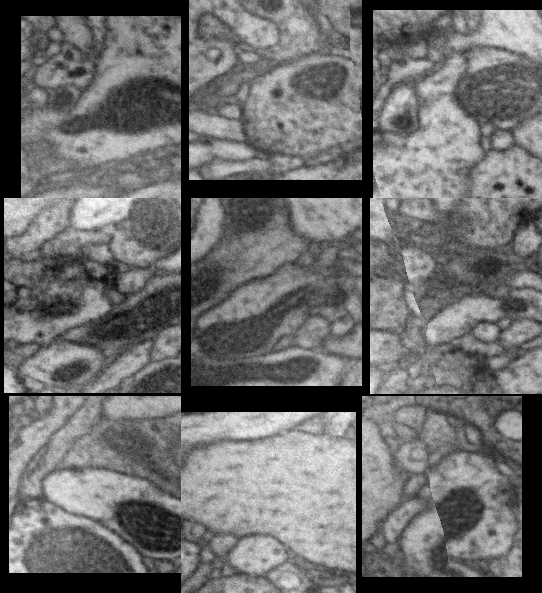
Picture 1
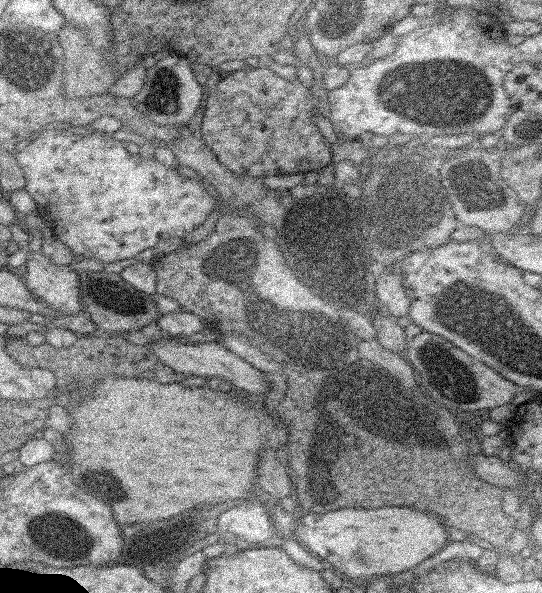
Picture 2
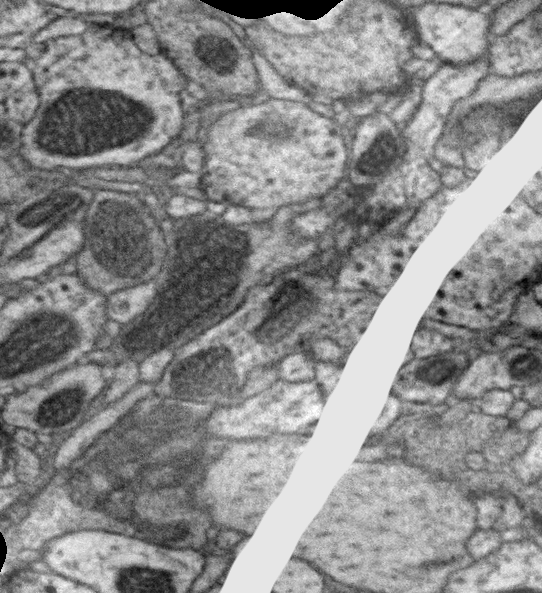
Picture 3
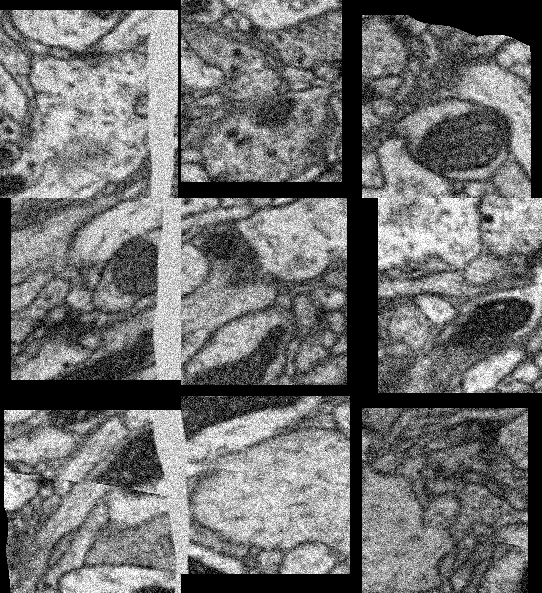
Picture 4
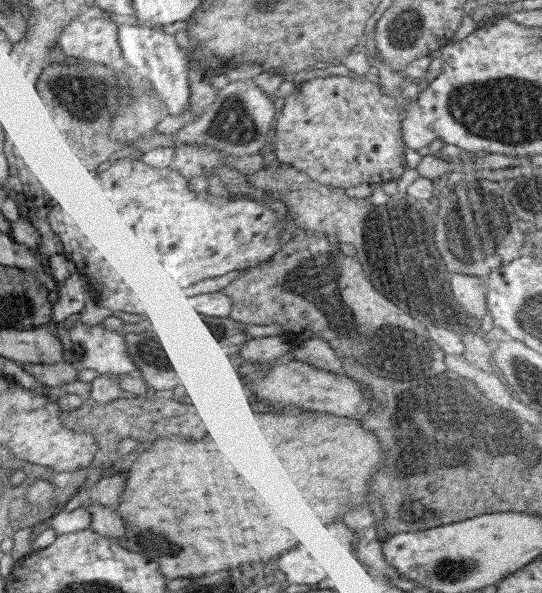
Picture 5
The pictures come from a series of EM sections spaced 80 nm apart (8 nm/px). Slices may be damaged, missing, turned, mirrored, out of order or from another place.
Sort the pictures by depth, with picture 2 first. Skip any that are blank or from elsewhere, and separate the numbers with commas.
2, 5, 3, 1, 4

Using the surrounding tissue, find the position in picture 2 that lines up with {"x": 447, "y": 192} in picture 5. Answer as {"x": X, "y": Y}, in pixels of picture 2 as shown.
{"x": 376, "y": 179}

